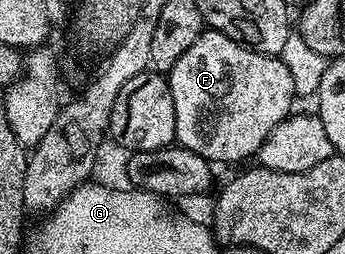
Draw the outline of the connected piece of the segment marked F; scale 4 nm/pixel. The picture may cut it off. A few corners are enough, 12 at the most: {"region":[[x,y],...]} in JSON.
{"region":[[209,29],[168,78],[177,146],[257,156],[292,73]]}

